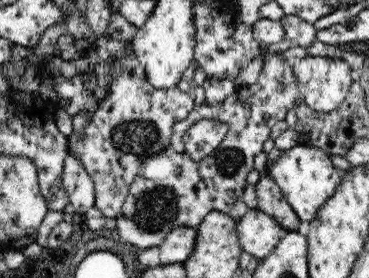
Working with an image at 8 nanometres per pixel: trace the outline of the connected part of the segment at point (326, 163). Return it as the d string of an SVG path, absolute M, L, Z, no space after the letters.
M295 145L280 151L280 155L271 164L268 174L279 185L287 202L292 206L299 222L311 222L318 210L331 198L341 184L344 173L333 165L331 156L327 156L320 148Z

